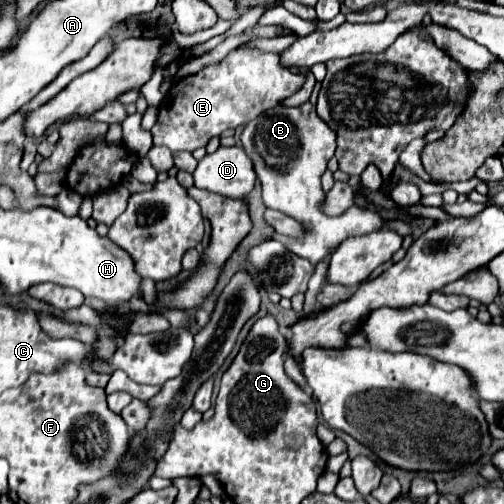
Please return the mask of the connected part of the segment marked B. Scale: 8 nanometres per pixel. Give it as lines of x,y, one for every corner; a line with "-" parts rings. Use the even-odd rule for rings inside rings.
306,102
298,108
276,106
250,120
240,134
240,140
246,154
254,162
254,170
262,184
264,204
272,210
286,212
308,226
308,234
304,238
278,238
298,256
316,264
346,238
380,228
382,216
358,206
352,206
352,214
350,208
344,212
344,222
338,222
338,218
328,218
320,212
320,202
324,200
320,176
326,172
328,160
336,152
336,132
316,114
314,104

